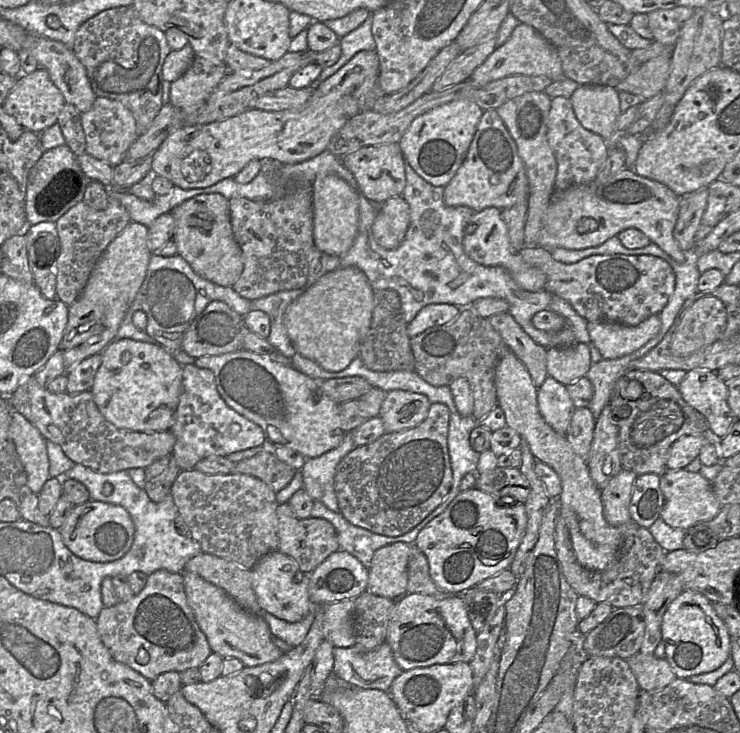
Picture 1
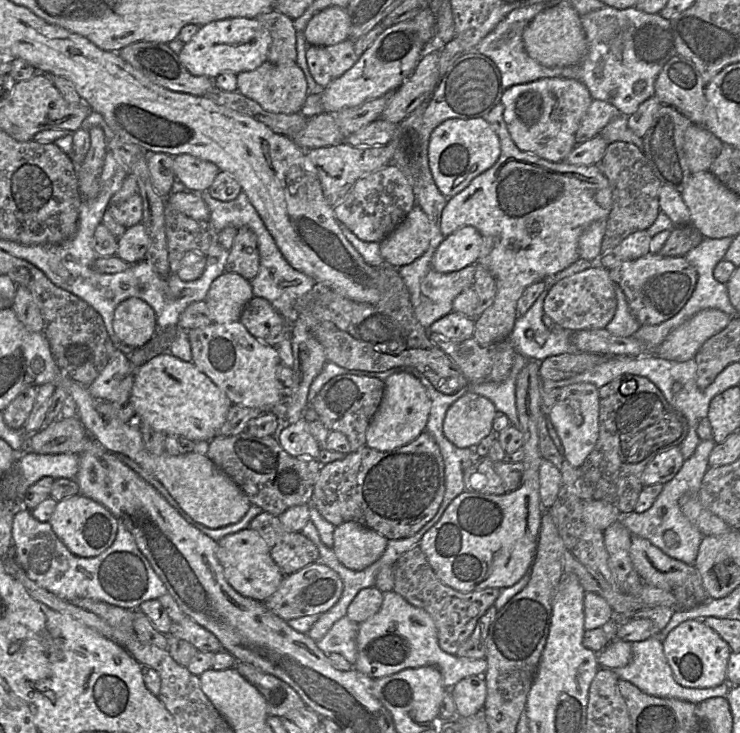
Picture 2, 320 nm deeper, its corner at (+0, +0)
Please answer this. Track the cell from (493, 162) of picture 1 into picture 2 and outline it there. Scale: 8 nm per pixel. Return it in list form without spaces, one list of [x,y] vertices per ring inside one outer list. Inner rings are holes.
[[[499,102],[487,114],[486,117],[483,117],[488,121],[488,123],[491,125],[491,127],[499,137],[501,153],[498,160],[492,167],[476,176],[464,190],[462,190],[455,196],[448,198],[448,201],[441,215],[441,231],[445,237],[464,226],[475,227],[482,236],[483,241],[477,263],[480,263],[488,268],[488,270],[495,278],[497,285],[497,294],[493,304],[489,308],[487,308],[480,316],[477,316],[475,318],[475,330],[473,337],[479,344],[484,346],[509,338],[510,334],[513,331],[515,321],[517,319],[517,302],[524,290],[529,285],[543,281],[546,278],[566,269],[571,264],[576,262],[580,258],[578,245],[581,234],[593,222],[607,219],[613,206],[613,193],[611,185],[598,164],[575,165],[569,164],[566,161],[554,162],[544,159],[538,155],[520,150],[512,140],[508,131],[506,122],[504,120],[504,108],[504,105]]]

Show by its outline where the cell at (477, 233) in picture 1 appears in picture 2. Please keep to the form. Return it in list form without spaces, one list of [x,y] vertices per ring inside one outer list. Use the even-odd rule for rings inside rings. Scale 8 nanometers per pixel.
[[[464,226],[446,236],[436,249],[432,267],[437,272],[449,273],[476,265],[481,251],[482,236],[473,226]]]

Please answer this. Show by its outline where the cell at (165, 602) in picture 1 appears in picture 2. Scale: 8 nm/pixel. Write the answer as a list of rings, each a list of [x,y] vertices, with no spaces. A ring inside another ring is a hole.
[[[185,617],[181,622],[172,622],[168,637],[185,640],[192,644],[198,652],[217,653],[224,651],[214,634],[198,625],[189,617]]]

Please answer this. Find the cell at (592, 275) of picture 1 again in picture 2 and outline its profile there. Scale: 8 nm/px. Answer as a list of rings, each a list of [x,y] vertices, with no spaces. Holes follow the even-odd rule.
[[[651,253],[610,269],[610,278],[626,297],[631,314],[641,325],[656,325],[676,315],[691,297],[697,272],[684,256],[664,257]]]

